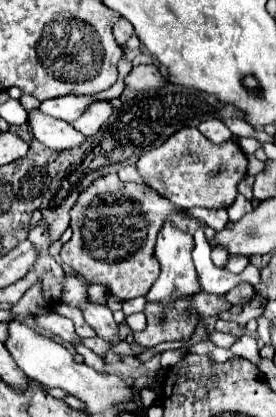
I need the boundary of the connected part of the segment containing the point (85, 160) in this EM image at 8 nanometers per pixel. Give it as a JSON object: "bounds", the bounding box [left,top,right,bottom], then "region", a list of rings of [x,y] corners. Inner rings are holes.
{"bounds":[41,84,243,244],"region":[[[167,84],[165,88],[141,92],[129,102],[123,102],[121,108],[115,108],[109,120],[93,136],[93,144],[87,148],[89,154],[77,160],[75,164],[71,164],[65,172],[55,174],[47,194],[43,196],[41,212],[49,224],[51,244],[59,240],[65,228],[69,226],[69,220],[71,220],[69,212],[75,206],[79,194],[87,190],[89,184],[93,184],[101,176],[119,172],[119,168],[123,166],[135,164],[145,152],[161,146],[177,130],[187,128],[187,126],[197,126],[203,120],[211,120],[211,118],[219,118],[219,120],[243,118],[243,112],[235,108],[233,104],[219,102],[213,94],[207,94],[195,88],[187,88],[187,86],[177,86],[177,84]]]}

